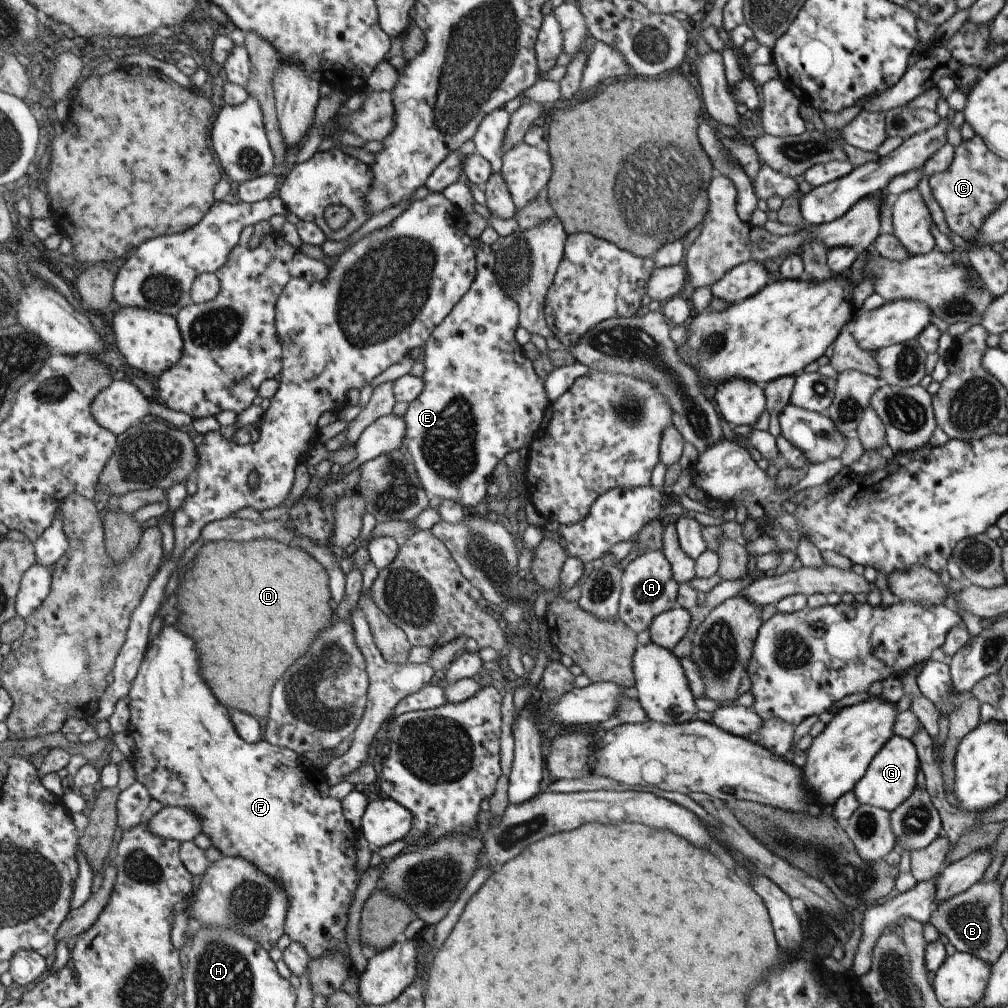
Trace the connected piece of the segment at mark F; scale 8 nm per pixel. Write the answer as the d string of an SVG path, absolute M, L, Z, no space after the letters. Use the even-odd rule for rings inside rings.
M163 626L159 630L156 638L149 644L144 652L142 661L137 669L135 678L131 681L128 690L129 699L129 722L125 733L133 739L135 748L129 759L131 768L135 771L135 778L149 793L150 798L157 800L163 807L183 807L196 815L200 822L200 832L211 842L213 848L219 850L223 857L239 857L249 864L258 868L265 876L276 881L280 888L284 890L287 899L287 910L284 916L282 931L289 940L299 943L307 951L309 958L316 959L322 957L327 951L336 951L348 956L347 944L345 943L345 924L347 924L347 908L353 900L355 888L359 882L356 871L356 851L355 843L358 837L358 830L350 826L343 816L340 801L332 798L327 793L330 785L325 778L323 771L315 768L309 759L292 750L273 746L262 738L257 742L245 742L236 732L233 723L229 720L227 710L217 704L209 688L201 682L199 678L199 668L195 660L195 648L193 642L179 634L175 626Z

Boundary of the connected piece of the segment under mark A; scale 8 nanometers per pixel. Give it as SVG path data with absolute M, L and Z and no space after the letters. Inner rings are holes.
M645 551L637 555L622 570L615 618L636 633L647 629L654 616L676 606L677 585L671 577L669 563L661 551Z

